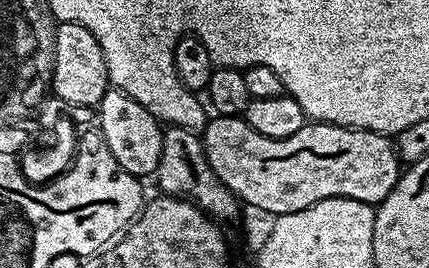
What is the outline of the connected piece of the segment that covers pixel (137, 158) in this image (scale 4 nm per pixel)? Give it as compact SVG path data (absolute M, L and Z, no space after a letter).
M109 90L99 99L99 128L103 131L102 143L111 151L113 158L129 174L140 178L154 177L159 171L161 152L163 150L164 129L160 121L156 120L141 102L129 98L124 92Z

